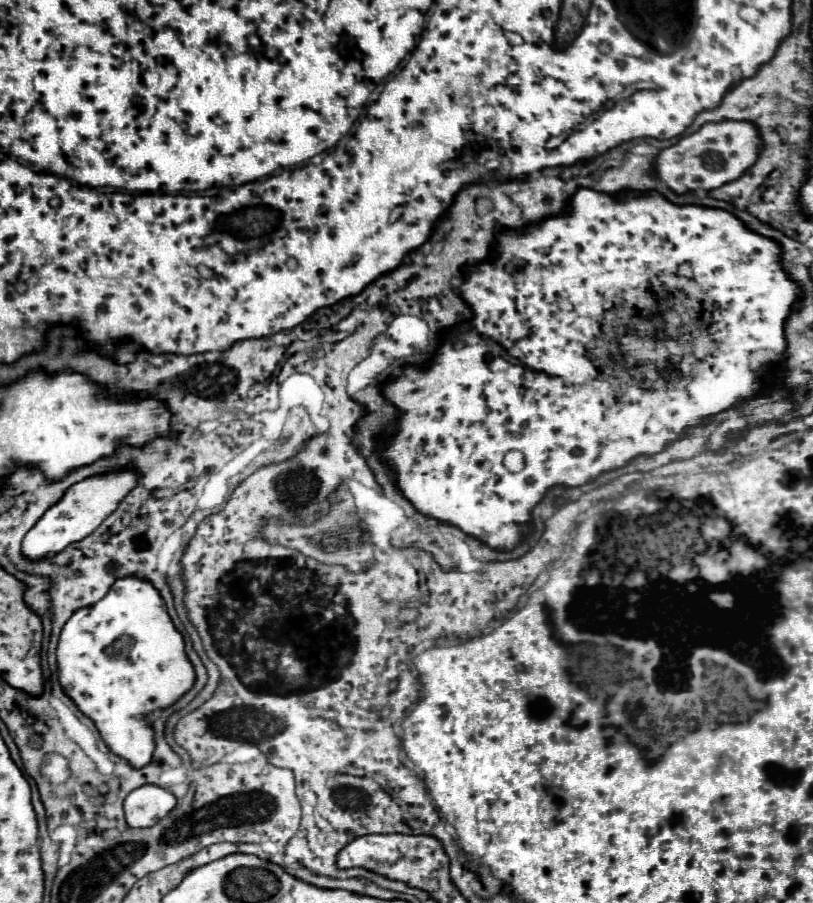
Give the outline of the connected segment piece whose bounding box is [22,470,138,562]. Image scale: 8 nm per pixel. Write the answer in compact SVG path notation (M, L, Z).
M124 470L124 472L112 472L112 474L92 476L92 478L86 478L84 482L74 484L64 494L64 498L56 506L52 506L34 524L34 528L24 536L22 556L26 560L32 560L32 562L54 558L68 544L84 540L88 534L92 534L102 524L102 520L108 514L112 514L116 510L116 506L120 504L120 500L136 486L136 482L138 482L138 476L134 472L130 472L130 470Z

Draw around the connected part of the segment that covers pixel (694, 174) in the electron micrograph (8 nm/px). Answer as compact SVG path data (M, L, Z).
M720 122L704 124L698 132L680 138L670 148L664 148L654 158L654 174L672 192L686 194L698 190L714 190L726 182L740 178L758 158L762 148L758 130L750 122Z

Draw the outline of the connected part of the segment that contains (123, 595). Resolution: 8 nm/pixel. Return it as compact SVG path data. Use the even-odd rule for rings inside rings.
M120 578L100 602L72 614L60 632L56 658L62 690L72 698L78 710L96 724L106 746L132 768L150 764L154 734L152 728L146 726L148 712L174 704L194 684L194 668L184 654L184 640L174 628L158 590L146 580Z

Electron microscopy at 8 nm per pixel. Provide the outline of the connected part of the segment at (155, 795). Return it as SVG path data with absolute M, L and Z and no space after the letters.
M152 784L132 790L128 794L128 800L124 800L126 820L128 820L128 826L132 828L154 826L174 806L176 806L176 798L168 790Z

